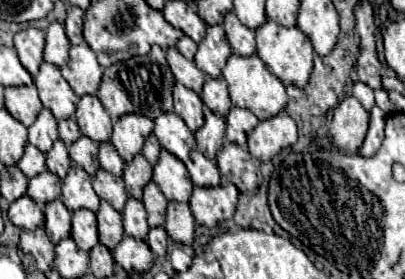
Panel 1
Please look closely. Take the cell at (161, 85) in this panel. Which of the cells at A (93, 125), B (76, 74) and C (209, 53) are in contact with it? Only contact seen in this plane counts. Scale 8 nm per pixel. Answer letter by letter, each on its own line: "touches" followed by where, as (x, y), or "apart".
A: touches (104, 107)
B: touches (100, 82)
C: apart

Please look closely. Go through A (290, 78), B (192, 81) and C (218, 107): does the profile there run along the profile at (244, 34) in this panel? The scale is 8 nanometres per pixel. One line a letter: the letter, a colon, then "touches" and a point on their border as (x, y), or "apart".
A: touches (255, 42)
B: apart
C: apart

